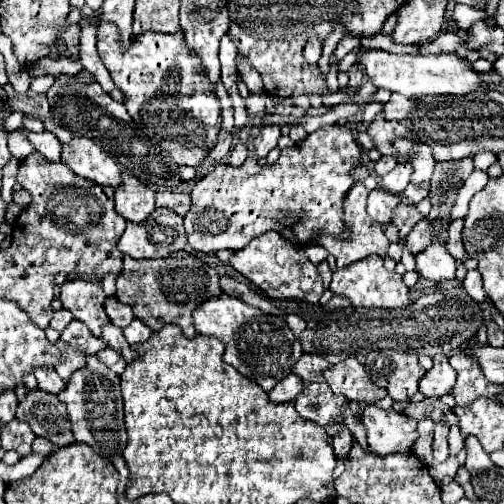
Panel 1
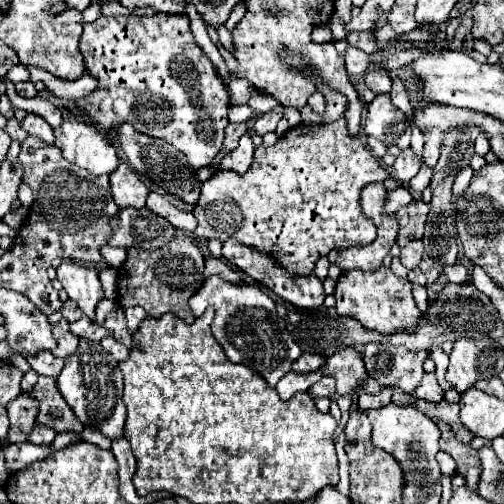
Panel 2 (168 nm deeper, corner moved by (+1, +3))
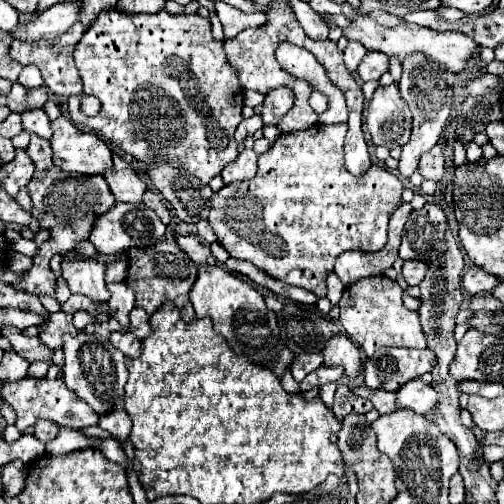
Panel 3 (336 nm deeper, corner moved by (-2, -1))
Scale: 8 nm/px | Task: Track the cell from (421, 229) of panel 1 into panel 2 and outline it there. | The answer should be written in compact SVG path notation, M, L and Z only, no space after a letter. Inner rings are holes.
M411 240L405 248L401 248L401 264L409 270L417 268L419 260L421 260L421 252L423 252L423 242L421 240Z

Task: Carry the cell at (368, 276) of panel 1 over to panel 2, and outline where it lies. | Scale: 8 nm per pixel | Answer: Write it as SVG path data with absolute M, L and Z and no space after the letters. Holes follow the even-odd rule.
M385 266L371 272L365 272L359 268L343 272L337 278L337 288L333 296L337 298L335 310L339 316L357 318L365 328L377 330L381 334L391 334L397 330L413 330L421 314L413 300L409 280L395 276L393 270Z

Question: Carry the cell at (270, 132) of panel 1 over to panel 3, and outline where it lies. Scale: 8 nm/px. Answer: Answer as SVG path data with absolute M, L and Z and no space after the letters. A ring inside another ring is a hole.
M274 88L272 92L266 94L264 104L262 104L262 120L264 126L276 126L278 120L294 106L294 92L290 88Z

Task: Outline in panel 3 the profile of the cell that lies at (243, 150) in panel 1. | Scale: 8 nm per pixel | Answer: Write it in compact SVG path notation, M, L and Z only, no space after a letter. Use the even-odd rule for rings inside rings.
M248 136L244 140L244 146L240 150L240 156L236 162L228 164L224 170L222 170L222 180L224 184L232 184L232 182L240 182L240 180L250 180L254 178L256 174L256 152L252 150L252 144L254 144L254 138Z

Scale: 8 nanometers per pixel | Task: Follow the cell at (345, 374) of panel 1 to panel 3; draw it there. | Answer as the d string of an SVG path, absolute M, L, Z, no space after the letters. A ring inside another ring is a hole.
M346 334L332 336L332 340L328 340L328 344L324 346L322 356L324 356L324 366L342 366L348 378L356 378L362 368L360 350L350 342Z

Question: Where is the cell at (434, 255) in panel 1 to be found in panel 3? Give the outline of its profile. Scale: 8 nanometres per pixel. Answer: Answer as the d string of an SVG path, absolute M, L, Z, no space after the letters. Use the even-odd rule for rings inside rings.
M480 268L468 270L468 274L462 278L464 290L470 292L472 296L488 294L488 292L492 292L498 284L502 284L502 280L500 280L498 276L492 276L490 272L484 272L484 270L480 270Z

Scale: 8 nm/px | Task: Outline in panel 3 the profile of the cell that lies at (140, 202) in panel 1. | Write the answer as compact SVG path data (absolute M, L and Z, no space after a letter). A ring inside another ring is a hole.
M114 156L112 172L102 172L102 176L106 178L106 182L118 202L130 202L130 204L142 202L142 194L146 190L146 184L140 180L136 170L124 158Z

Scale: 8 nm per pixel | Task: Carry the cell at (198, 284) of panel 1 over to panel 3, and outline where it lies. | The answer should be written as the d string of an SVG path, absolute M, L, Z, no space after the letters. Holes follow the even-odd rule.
M160 240L160 244L154 244L152 248L130 250L128 262L130 270L126 282L128 286L132 286L136 294L136 306L144 308L148 314L154 314L164 302L174 302L186 322L196 318L194 308L188 300L188 292L196 280L198 266L192 264L192 260L188 260L188 256L176 246L174 240Z

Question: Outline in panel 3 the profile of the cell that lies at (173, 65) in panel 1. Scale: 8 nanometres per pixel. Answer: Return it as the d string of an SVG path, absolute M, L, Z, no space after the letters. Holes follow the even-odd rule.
M110 8L110 10L104 10L102 14L98 14L98 18L88 26L88 30L82 36L82 40L74 48L74 60L76 60L76 66L80 70L80 78L84 82L82 94L96 96L102 102L102 108L100 108L100 112L96 116L86 116L80 110L80 104L76 104L78 98L76 96L70 98L74 102L68 100L68 112L70 112L70 118L76 124L88 126L90 130L94 130L102 138L106 138L110 144L122 148L124 152L132 154L136 160L140 160L144 164L152 164L152 160L156 160L156 164L160 164L160 160L168 160L172 164L180 164L180 168L192 172L192 176L196 176L202 184L208 184L214 176L218 176L222 172L222 168L226 164L236 160L238 144L234 140L234 130L242 122L242 114L240 112L242 112L242 106L244 106L242 104L244 90L240 88L240 82L238 82L238 76L236 76L236 68L232 68L232 64L226 58L224 42L220 42L220 40L216 40L212 36L212 26L210 26L208 18L202 18L200 14L168 14L166 10L160 10L158 14L132 14L132 16L128 16L128 12L116 12L116 8Z

